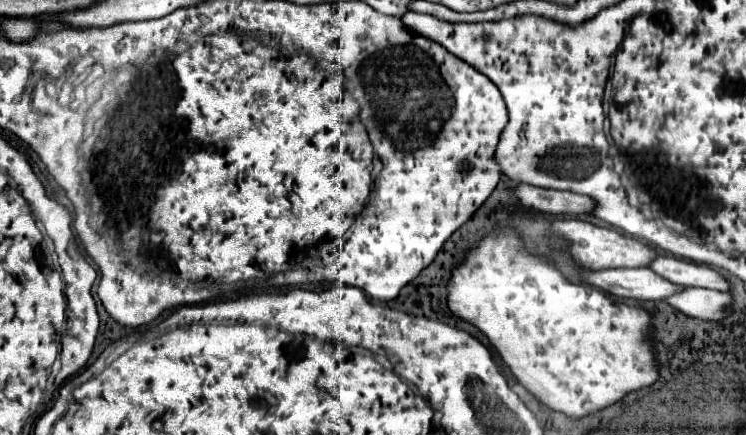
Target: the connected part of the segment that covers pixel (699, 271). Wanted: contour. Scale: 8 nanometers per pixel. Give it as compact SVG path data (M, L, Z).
M657 255L649 263L649 269L675 285L707 287L707 289L717 289L717 291L729 289L729 283L715 269L707 265L697 265L687 259L679 259L673 255Z

